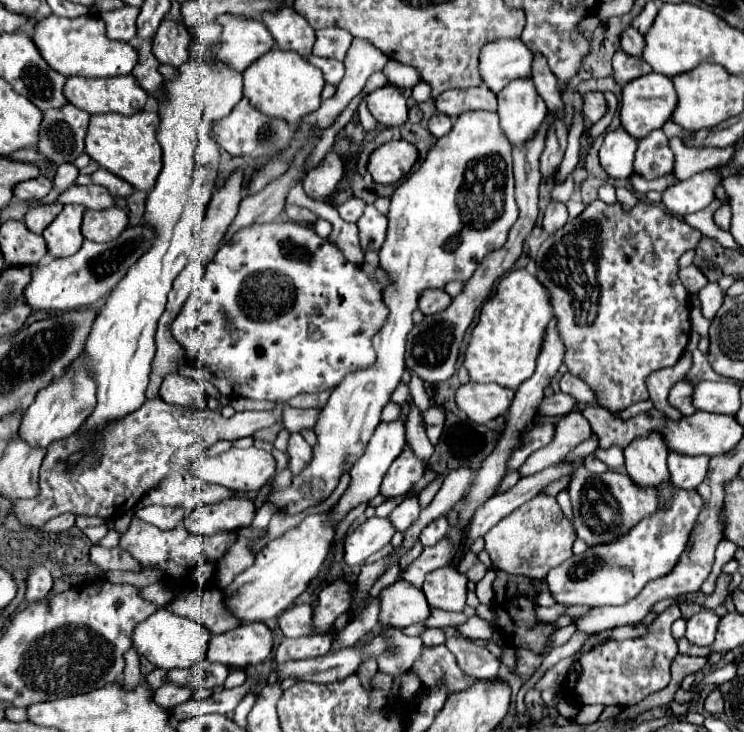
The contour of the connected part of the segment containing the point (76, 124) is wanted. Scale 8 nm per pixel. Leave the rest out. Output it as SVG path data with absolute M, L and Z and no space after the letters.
M73 104L43 112L37 152L53 164L73 162L79 154L83 154L87 126L89 114Z

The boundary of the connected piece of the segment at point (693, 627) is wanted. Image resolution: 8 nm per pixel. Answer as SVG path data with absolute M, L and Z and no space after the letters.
M701 610L687 620L687 640L695 646L711 646L715 640L719 616L711 610Z

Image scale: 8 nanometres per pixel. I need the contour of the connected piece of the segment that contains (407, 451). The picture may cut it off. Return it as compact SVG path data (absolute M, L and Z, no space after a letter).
M403 448L403 452L399 454L399 458L395 458L395 464L391 464L391 468L387 470L387 474L383 476L383 484L381 484L381 494L383 496L401 496L405 494L413 482L417 482L423 476L425 468L423 468L423 460L419 460L411 448Z

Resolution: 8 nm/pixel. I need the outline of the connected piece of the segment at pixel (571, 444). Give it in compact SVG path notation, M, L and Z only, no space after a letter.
M569 412L569 414L565 414L555 424L555 436L553 436L553 440L547 446L543 446L537 452L533 452L525 460L525 464L521 466L519 474L521 476L531 476L531 474L541 472L543 468L547 468L551 464L559 464L577 444L581 444L589 436L591 436L591 426L583 418L581 412Z

